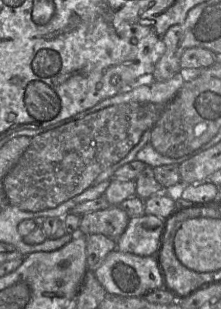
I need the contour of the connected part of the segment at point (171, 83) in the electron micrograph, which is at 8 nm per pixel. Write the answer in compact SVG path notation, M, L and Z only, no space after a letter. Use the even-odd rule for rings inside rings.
M181 69L168 81L154 81L150 84L138 85L127 92L106 98L97 103L94 107L89 108L82 113L84 113L85 116L89 113L98 111L111 105L128 102L150 102L167 105L177 95L185 83L198 77L201 72L202 70L199 69Z

